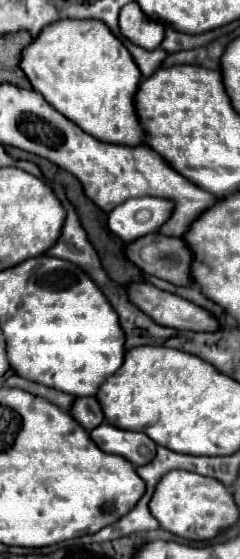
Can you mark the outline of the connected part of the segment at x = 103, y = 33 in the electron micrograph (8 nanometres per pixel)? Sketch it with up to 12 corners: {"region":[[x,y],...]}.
{"region":[[102,21],[22,51],[32,87],[96,139],[146,145],[142,73]]}

